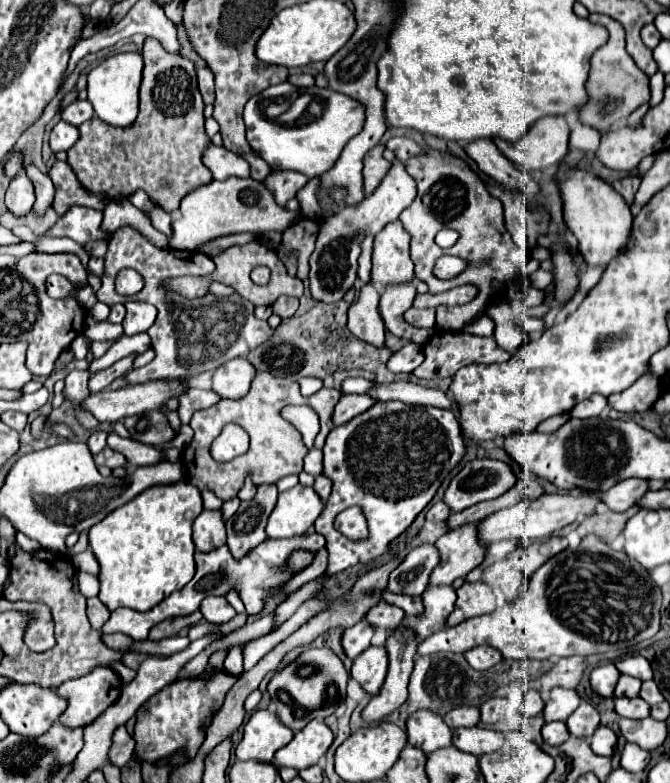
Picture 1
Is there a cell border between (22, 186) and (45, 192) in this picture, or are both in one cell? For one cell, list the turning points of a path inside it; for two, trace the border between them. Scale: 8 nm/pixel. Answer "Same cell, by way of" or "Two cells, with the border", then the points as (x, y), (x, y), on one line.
Two cells, with the border (23, 171), (26, 171), (26, 174), (32, 179), (32, 182), (35, 186), (35, 202), (33, 205), (33, 210)

